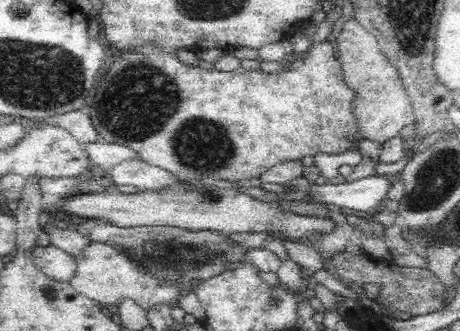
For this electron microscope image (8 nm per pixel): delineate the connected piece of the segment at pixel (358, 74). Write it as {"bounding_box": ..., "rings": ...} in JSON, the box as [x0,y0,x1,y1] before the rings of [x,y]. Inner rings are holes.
{"bounding_box":[335,16,415,143],"rings":[[[356,16],[342,24],[335,52],[342,63],[348,85],[356,87],[360,93],[357,98],[357,116],[366,138],[384,143],[415,120],[410,95],[404,89],[397,68],[387,60],[376,38],[358,23]]]}

